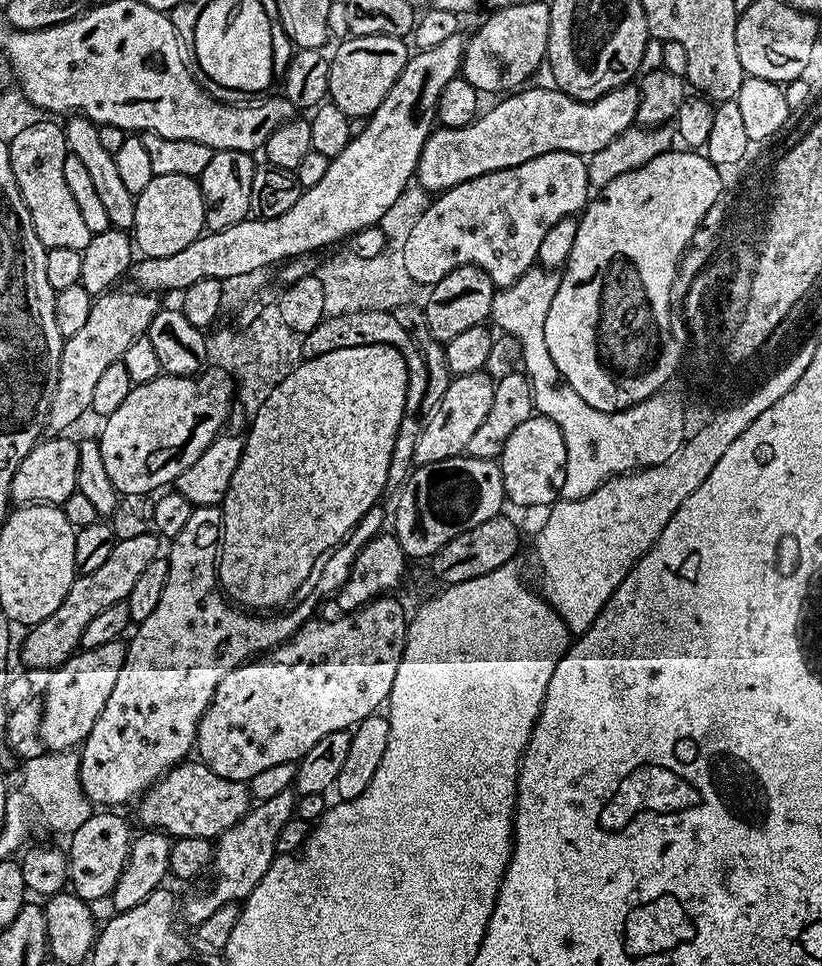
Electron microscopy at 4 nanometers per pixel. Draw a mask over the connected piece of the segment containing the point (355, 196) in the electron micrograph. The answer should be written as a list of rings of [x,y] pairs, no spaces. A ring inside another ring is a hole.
[[[457,34],[444,39],[439,46],[413,51],[398,82],[394,82],[394,86],[390,86],[390,94],[382,98],[382,106],[378,106],[378,110],[374,110],[368,117],[366,130],[362,130],[362,134],[353,136],[346,150],[342,150],[342,154],[329,159],[326,174],[322,174],[322,179],[315,186],[303,189],[298,202],[294,202],[294,206],[290,206],[286,214],[269,220],[249,218],[234,226],[226,226],[226,230],[205,231],[204,235],[190,242],[186,250],[178,250],[178,254],[166,254],[166,258],[149,256],[137,259],[130,269],[130,280],[132,276],[133,282],[136,283],[133,285],[149,294],[161,294],[160,292],[179,293],[183,289],[194,286],[194,282],[202,282],[206,278],[229,282],[228,280],[234,279],[235,276],[248,276],[259,268],[268,268],[271,264],[279,265],[281,262],[304,258],[309,255],[307,252],[328,248],[339,240],[347,241],[358,230],[377,227],[381,223],[380,219],[399,202],[400,195],[407,190],[411,180],[413,183],[417,175],[422,146],[434,130],[438,98],[442,94],[442,89],[446,87],[446,82],[461,75],[465,43],[465,37]]]

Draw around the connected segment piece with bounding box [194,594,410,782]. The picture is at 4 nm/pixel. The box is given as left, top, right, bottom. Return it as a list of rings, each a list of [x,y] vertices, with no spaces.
[[[392,594],[380,596],[356,612],[337,615],[335,617],[337,620],[313,618],[307,624],[303,624],[286,643],[239,664],[234,670],[230,670],[230,674],[226,674],[226,678],[222,678],[222,682],[218,682],[218,690],[214,690],[214,698],[208,709],[202,714],[196,727],[194,752],[195,755],[200,755],[197,756],[199,763],[205,764],[210,770],[214,770],[214,774],[218,774],[222,778],[247,782],[254,778],[254,774],[262,774],[262,770],[266,770],[269,766],[299,762],[308,753],[310,746],[314,746],[314,742],[322,742],[322,738],[326,738],[326,734],[351,730],[362,723],[367,716],[377,715],[385,707],[390,690],[394,686],[394,674],[398,674],[398,662],[404,653],[404,640],[408,637],[410,620],[407,615],[404,617],[404,608],[395,600],[396,598]]]

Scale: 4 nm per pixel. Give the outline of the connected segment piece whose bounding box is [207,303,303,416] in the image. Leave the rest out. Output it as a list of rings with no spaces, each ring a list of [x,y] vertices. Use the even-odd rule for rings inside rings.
[[[279,303],[261,311],[259,317],[248,327],[234,331],[228,336],[220,336],[207,347],[207,361],[215,367],[223,368],[238,376],[238,404],[248,416],[256,415],[262,408],[270,390],[290,374],[303,355],[303,339],[299,333],[292,332],[282,320]]]

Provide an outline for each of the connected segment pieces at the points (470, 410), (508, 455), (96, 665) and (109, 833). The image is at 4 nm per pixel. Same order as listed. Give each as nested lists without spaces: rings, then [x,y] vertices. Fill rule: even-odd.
[[[484,371],[474,374],[452,376],[446,392],[432,408],[432,417],[423,421],[417,446],[414,448],[413,465],[442,462],[446,458],[467,453],[470,437],[482,426],[490,405],[494,402],[496,381],[491,380]]]
[[[533,414],[529,420],[522,422],[522,426],[518,426],[518,430],[514,430],[514,434],[510,434],[510,438],[506,438],[498,463],[504,494],[511,503],[513,500],[524,508],[536,508],[539,504],[548,506],[553,503],[554,494],[562,490],[562,482],[566,478],[566,442],[554,422]]]
[[[123,639],[106,642],[106,646],[94,646],[77,651],[70,659],[59,664],[47,673],[48,681],[44,684],[42,703],[42,726],[40,737],[45,749],[50,752],[67,752],[83,745],[90,730],[94,730],[94,722],[98,722],[98,714],[106,706],[106,698],[114,690],[114,682],[118,682],[118,674],[124,665],[128,653],[128,645]]]
[[[96,810],[78,830],[70,833],[72,840],[66,847],[68,858],[68,878],[71,891],[78,898],[89,902],[97,902],[111,897],[118,878],[128,864],[128,851],[134,839],[134,832],[128,829],[128,824],[120,816],[115,816],[112,810]]]

